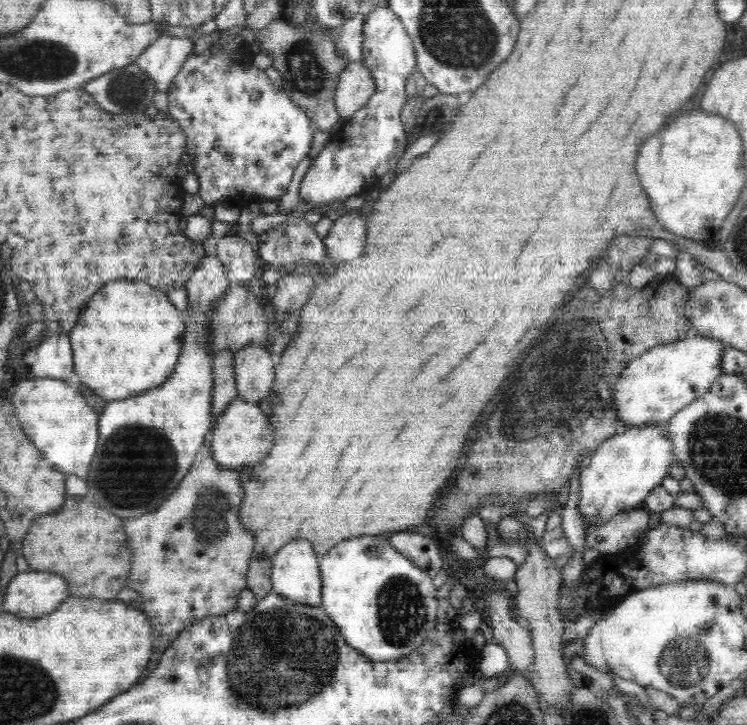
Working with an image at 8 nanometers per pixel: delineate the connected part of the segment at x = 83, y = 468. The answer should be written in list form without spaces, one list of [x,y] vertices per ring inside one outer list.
[[[18,378],[11,403],[19,425],[45,460],[66,475],[85,479],[98,449],[99,414],[80,390],[57,378]]]

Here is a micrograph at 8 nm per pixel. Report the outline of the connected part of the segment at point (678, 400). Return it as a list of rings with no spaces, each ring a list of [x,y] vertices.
[[[700,333],[686,339],[658,345],[630,360],[616,380],[612,392],[613,408],[621,428],[665,425],[676,412],[710,390],[722,370],[724,344]]]

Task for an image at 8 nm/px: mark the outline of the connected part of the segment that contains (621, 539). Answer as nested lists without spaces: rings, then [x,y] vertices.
[[[641,507],[618,513],[602,525],[586,524],[585,548],[594,548],[602,554],[618,554],[620,550],[628,550],[628,547],[640,542],[648,520],[650,512]]]

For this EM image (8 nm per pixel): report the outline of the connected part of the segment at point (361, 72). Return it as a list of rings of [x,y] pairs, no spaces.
[[[363,61],[348,63],[339,76],[335,92],[335,107],[339,111],[341,122],[366,107],[374,92],[372,75]]]

